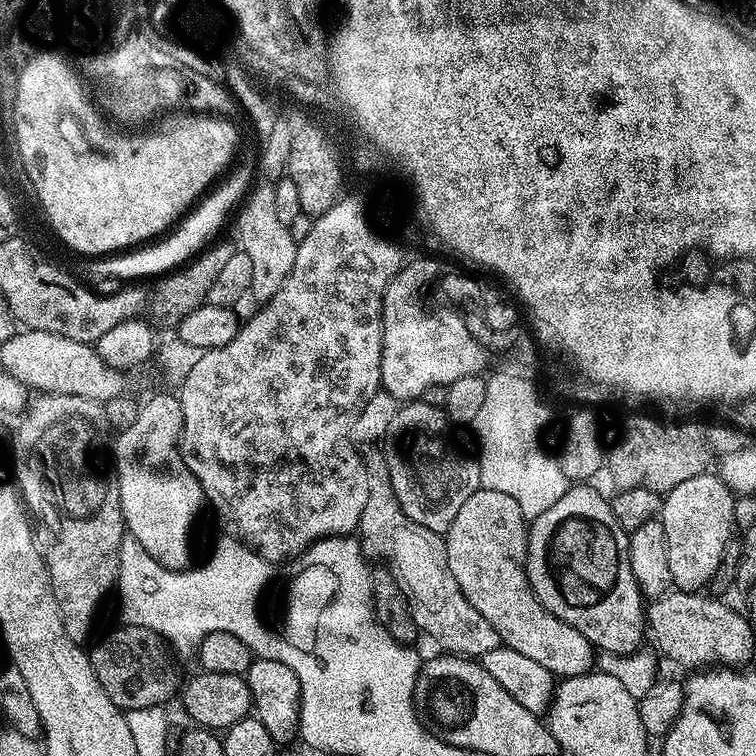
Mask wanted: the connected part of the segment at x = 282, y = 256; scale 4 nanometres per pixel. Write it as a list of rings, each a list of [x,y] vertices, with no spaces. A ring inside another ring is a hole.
[[[268,182],[263,183],[257,188],[255,185],[247,193],[242,207],[235,213],[236,232],[240,235],[239,251],[246,253],[254,266],[251,295],[260,296],[259,298],[273,296],[280,289],[282,282],[288,276],[288,271],[294,266],[298,243],[297,237],[295,235],[292,237],[293,229],[278,218],[274,207],[273,185]]]

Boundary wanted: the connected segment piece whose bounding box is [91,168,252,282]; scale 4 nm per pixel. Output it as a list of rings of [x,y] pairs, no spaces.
[[[240,168],[237,172],[231,172],[229,171],[163,238],[145,243],[135,250],[124,250],[119,254],[108,254],[103,258],[93,259],[91,261],[93,270],[100,276],[117,276],[118,279],[124,280],[120,282],[136,282],[139,281],[136,280],[139,276],[156,278],[193,259],[213,239],[211,236],[223,226],[228,211],[230,211],[230,216],[233,209],[245,199],[249,191],[248,179],[252,176],[251,170]]]

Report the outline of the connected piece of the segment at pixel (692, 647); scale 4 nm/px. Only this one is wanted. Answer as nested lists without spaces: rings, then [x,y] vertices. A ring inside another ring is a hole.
[[[668,589],[663,594],[653,597],[646,606],[645,609],[645,625],[649,637],[653,638],[656,645],[672,660],[684,665],[684,666],[694,666],[693,668],[704,668],[707,666],[744,666],[748,659],[752,656],[752,628],[748,623],[750,623],[749,617],[747,615],[735,612],[732,608],[727,608],[720,600],[714,600],[708,598],[702,594],[688,593],[680,589]]]

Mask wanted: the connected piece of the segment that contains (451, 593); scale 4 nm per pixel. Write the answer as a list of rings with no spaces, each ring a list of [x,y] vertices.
[[[376,494],[369,495],[358,523],[358,545],[369,561],[383,562],[392,571],[392,579],[404,595],[414,628],[437,640],[445,653],[457,656],[479,658],[501,647],[500,635],[494,626],[466,602],[466,594],[462,594],[458,582],[454,582],[441,552],[441,537],[428,528],[413,524],[395,498],[387,499],[379,500]]]

